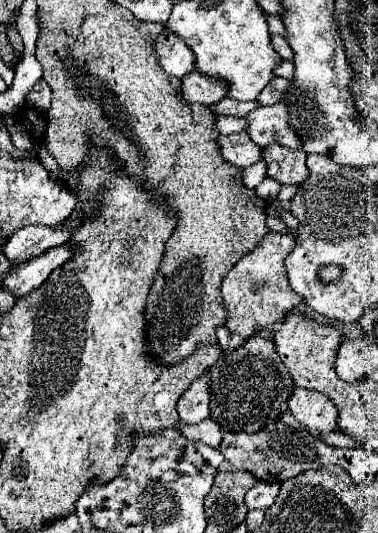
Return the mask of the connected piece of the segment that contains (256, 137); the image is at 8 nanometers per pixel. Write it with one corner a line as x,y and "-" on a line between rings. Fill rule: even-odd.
277,103
271,107
257,107
245,115
247,121
247,135
253,139
255,145
267,147
269,143
281,143
285,147
299,149
297,135
289,131
285,119
285,105

